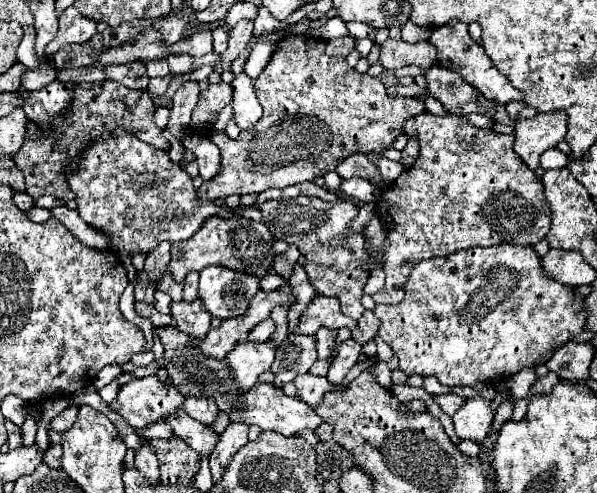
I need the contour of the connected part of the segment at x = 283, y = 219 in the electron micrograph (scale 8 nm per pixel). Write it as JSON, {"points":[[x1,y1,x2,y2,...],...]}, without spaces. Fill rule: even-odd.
{"points":[[296,197,296,199,278,199,264,201,260,207,262,221,276,239,282,239,290,245,296,245,298,251,306,257,306,273,312,287,320,295,338,297,342,311,354,319,360,319,364,307,360,303,364,295,364,285,368,281,368,271,364,267,370,263,368,253,364,251,364,235,350,235,348,239,336,239,336,235,346,235,350,221,358,215,358,207,342,199,340,203,326,203,316,197]]}

